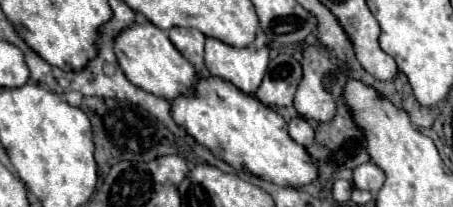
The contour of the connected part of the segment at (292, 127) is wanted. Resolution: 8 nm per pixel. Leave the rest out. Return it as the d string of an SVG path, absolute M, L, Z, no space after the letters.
M293 118L291 122L289 122L289 134L291 134L291 138L295 140L295 142L299 142L299 144L303 144L303 146L311 146L313 144L313 128L309 126L309 122L305 120L305 118Z

